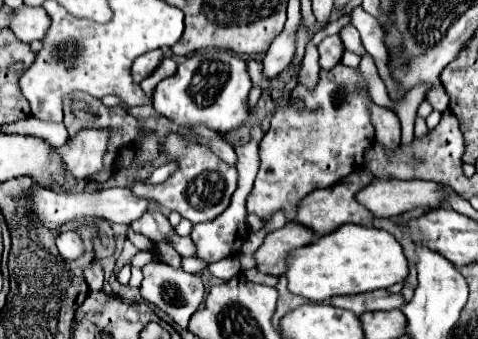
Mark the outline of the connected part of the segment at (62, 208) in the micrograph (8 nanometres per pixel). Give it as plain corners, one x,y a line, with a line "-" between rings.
113,187
113,189
85,189
85,191
51,191
51,189
35,189
29,195
29,203
33,213
45,223
49,229
57,229
67,221
83,221
83,219
105,219
111,223
125,223
131,225
139,219
147,209
149,201
133,195
127,187

